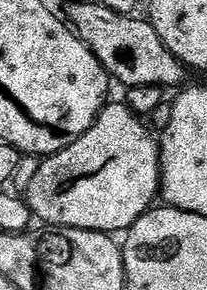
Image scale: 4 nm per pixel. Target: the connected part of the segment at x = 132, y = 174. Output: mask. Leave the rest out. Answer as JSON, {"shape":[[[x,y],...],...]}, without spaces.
{"shape":[[[110,101],[102,108],[88,133],[72,141],[72,145],[68,145],[62,151],[57,151],[56,154],[39,162],[36,173],[31,175],[30,183],[24,189],[24,198],[30,205],[33,218],[43,219],[46,222],[43,224],[51,228],[71,227],[85,231],[125,233],[143,213],[155,206],[161,185],[162,157],[159,140],[152,134],[151,128],[135,115],[125,102]]]}

